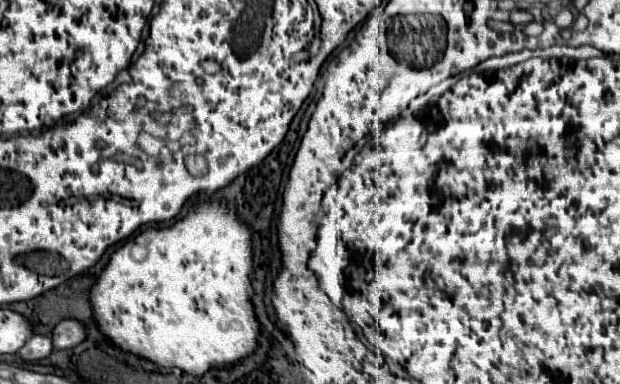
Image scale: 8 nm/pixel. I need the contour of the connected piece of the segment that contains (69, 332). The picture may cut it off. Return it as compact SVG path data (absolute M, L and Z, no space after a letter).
M64 319L54 327L52 339L54 349L72 349L86 339L86 325L78 319Z

